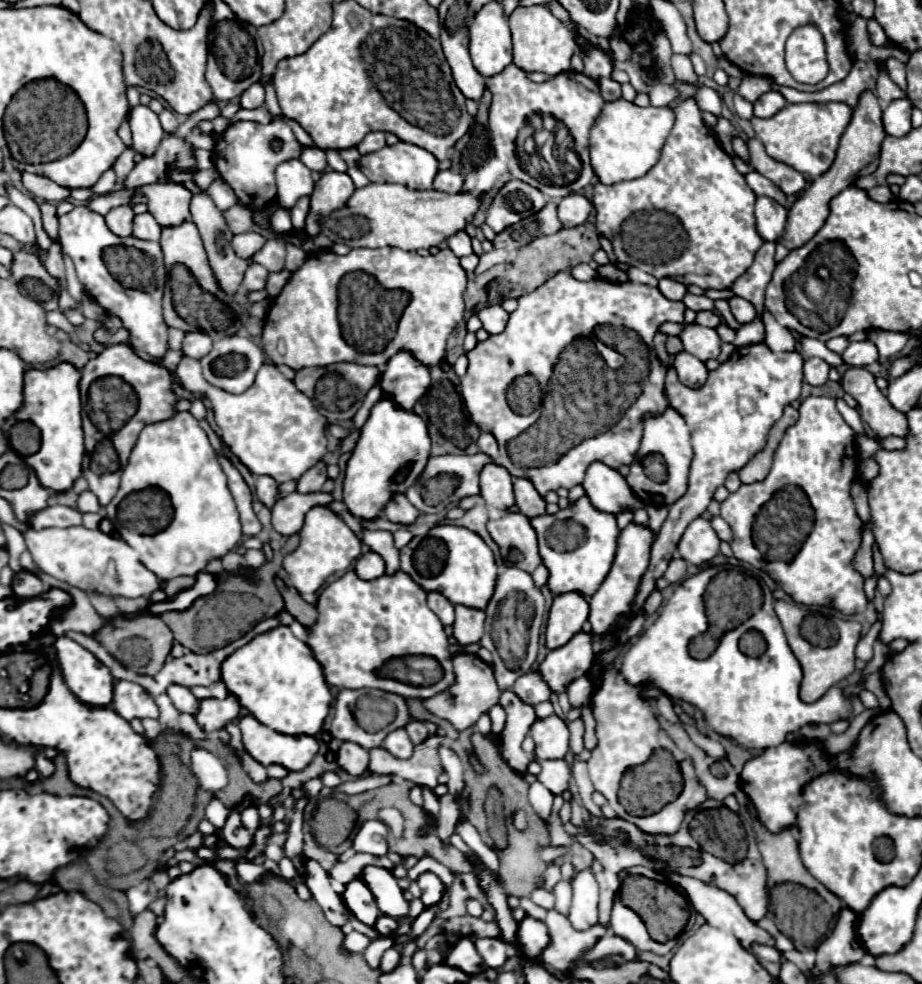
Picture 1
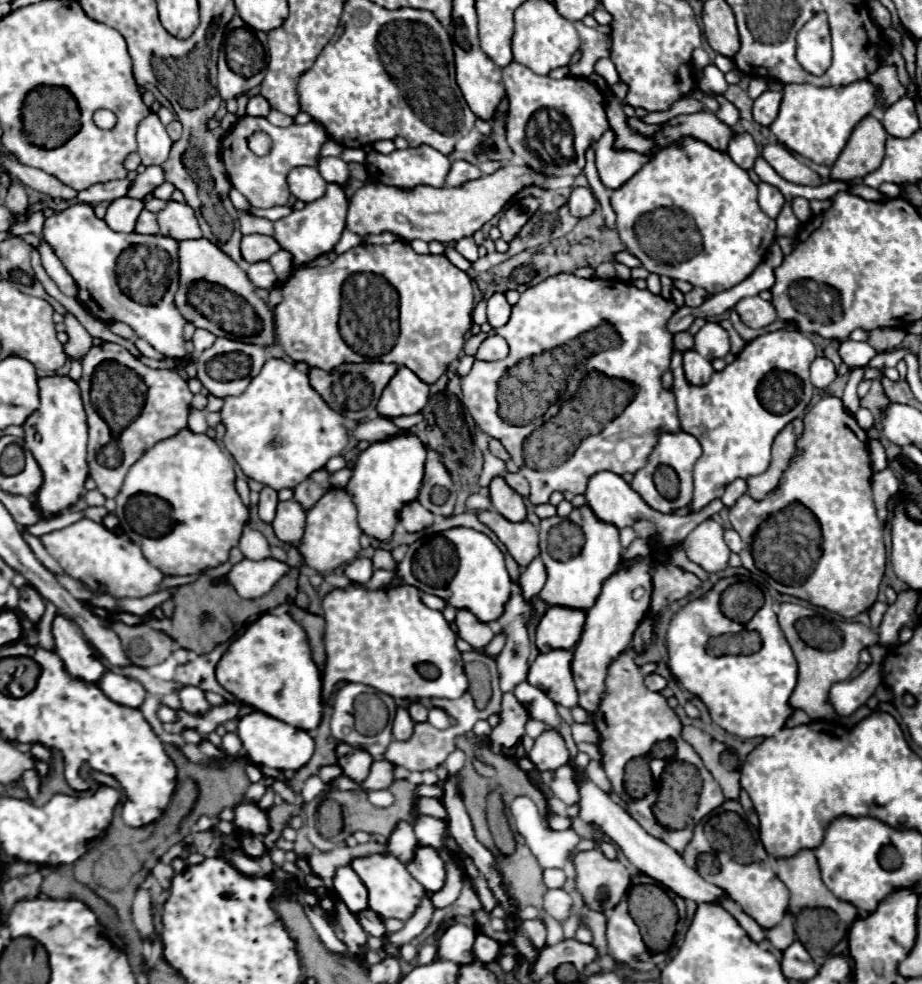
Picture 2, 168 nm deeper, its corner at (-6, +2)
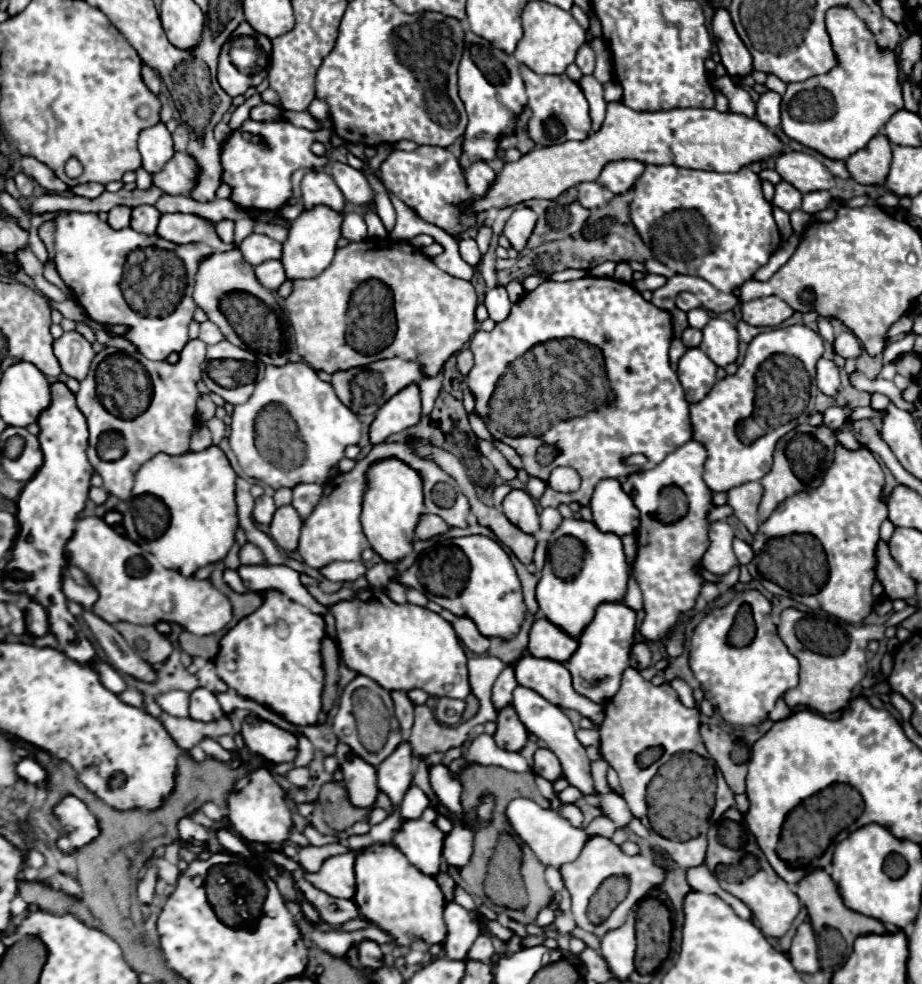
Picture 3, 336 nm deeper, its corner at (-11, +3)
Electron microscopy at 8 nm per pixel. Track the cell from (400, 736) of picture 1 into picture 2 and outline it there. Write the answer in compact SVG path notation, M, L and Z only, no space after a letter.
M399 707L397 715L395 715L395 721L393 721L393 737L397 741L407 741L413 735L413 727L415 727L415 723L411 721L409 713Z

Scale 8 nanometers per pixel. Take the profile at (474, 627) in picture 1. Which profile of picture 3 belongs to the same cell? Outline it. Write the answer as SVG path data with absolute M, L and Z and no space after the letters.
M456 618L454 622L454 630L458 634L458 638L462 640L462 644L472 650L474 654L486 654L490 648L490 640L486 636L482 636L476 628L476 624L468 618Z

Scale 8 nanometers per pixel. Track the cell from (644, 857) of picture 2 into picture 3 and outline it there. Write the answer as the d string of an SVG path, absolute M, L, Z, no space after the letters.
M518 686L514 690L512 706L514 706L520 722L528 728L528 732L538 736L540 740L544 740L548 744L548 748L558 756L558 760L562 764L562 774L568 778L568 782L572 786L576 786L580 792L584 792L584 794L596 794L594 784L592 784L592 776L590 776L590 760L586 758L584 746L576 740L574 726L570 722L570 718L562 712L562 708L550 704L538 692L534 692L530 688L524 688L524 686Z

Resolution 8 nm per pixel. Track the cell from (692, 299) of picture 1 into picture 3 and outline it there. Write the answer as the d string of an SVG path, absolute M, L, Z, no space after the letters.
M680 292L680 296L676 298L676 306L678 306L680 310L688 312L688 310L692 310L692 308L700 308L700 300L696 300L696 296L690 294L690 292Z

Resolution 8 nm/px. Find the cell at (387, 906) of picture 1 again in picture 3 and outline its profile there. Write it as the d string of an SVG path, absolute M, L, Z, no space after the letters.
M372 844L358 852L356 864L356 894L352 902L358 906L360 916L380 930L384 930L398 946L410 946L414 938L426 944L440 944L446 936L446 924L442 918L446 898L438 882L412 868L404 854L394 844Z

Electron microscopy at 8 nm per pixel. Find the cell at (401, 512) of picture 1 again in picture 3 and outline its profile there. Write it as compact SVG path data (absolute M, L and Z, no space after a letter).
M424 514L420 516L420 522L416 526L416 538L420 540L430 540L434 536L440 536L440 534L446 534L450 530L450 526L440 520L440 516L434 516L434 514Z

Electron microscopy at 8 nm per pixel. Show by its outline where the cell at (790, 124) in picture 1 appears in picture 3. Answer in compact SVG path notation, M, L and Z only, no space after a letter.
M834 6L826 12L826 30L832 42L832 50L836 54L836 66L820 76L812 76L804 82L788 84L782 96L782 130L792 140L818 150L820 154L832 160L846 160L854 152L862 150L890 120L892 114L904 108L902 86L900 86L900 66L894 50L880 48L874 40L874 34L868 30L864 20L856 16L856 12L848 6Z

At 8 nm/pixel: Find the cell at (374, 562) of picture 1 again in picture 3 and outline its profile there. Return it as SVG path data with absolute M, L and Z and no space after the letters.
M356 560L356 562L332 562L332 564L326 564L324 568L320 568L318 572L332 582L350 582L366 572L366 564L360 560Z

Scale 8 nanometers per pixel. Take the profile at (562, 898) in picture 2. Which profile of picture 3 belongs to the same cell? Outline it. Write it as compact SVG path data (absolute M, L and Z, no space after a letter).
M560 910L556 912L556 920L554 920L554 924L556 924L556 928L558 928L560 934L570 934L570 932L576 928L572 914L562 914Z

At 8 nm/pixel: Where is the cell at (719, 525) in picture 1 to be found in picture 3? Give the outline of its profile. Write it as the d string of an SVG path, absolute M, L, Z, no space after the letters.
M738 538L734 540L734 554L736 554L736 558L738 558L740 564L748 564L752 560L752 556L754 556L752 548L746 542L738 540Z

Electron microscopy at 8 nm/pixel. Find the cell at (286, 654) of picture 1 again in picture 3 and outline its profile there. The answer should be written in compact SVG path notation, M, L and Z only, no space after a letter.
M266 590L260 594L264 598L262 606L242 618L220 640L220 652L214 660L218 676L240 696L268 706L296 726L316 724L322 710L324 670L320 644L326 638L326 622L282 592Z

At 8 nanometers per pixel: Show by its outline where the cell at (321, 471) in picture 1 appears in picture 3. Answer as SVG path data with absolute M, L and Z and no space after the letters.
M298 484L294 488L294 500L292 500L292 506L296 508L298 516L302 520L306 520L312 510L316 508L316 504L320 502L322 498L322 486L320 484Z

